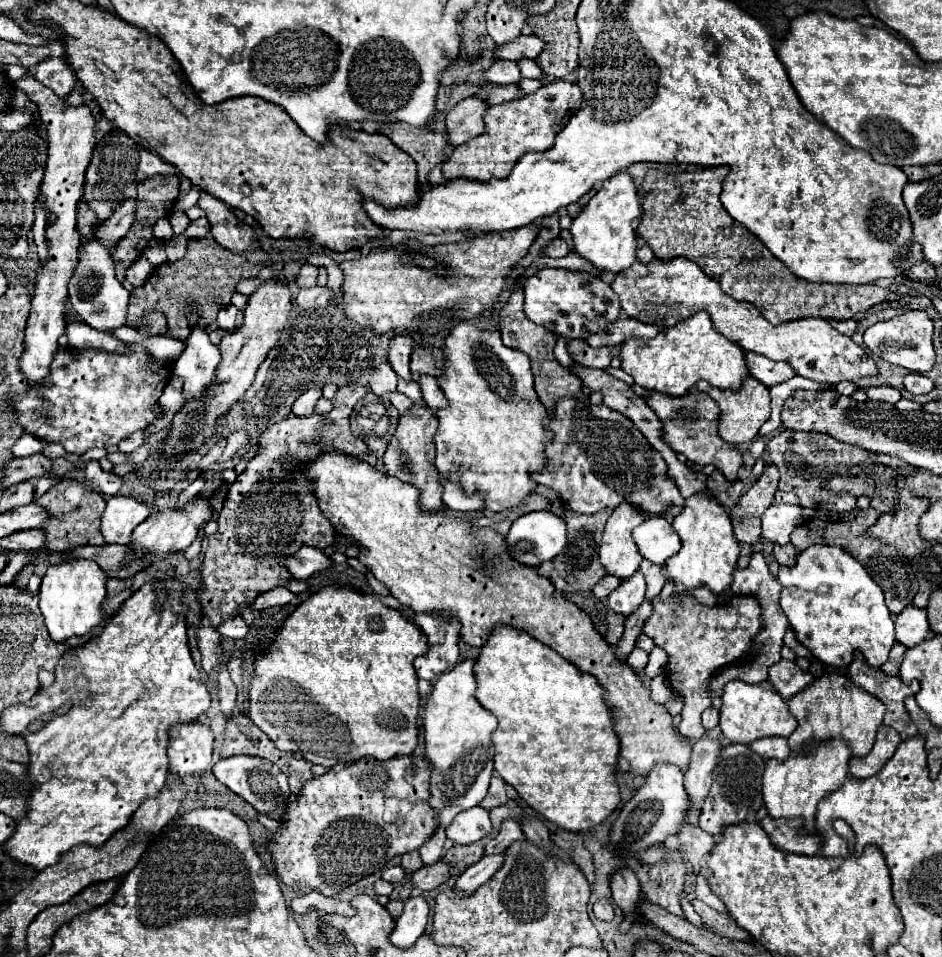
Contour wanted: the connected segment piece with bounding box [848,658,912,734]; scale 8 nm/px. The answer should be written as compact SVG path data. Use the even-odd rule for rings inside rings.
M864 658L852 660L852 664L848 666L848 676L856 686L870 692L886 706L884 724L904 734L910 722L910 716L904 708L904 698L912 696L912 690L904 682L900 682L900 676L888 676L880 668L868 666Z

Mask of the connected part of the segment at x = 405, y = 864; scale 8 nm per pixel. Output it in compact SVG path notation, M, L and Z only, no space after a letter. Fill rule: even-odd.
M406 852L406 854L402 856L402 868L404 868L408 874L416 872L418 868L422 868L422 860L420 860L418 852Z

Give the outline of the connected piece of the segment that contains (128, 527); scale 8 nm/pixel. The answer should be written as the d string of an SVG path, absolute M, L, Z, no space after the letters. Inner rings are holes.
M112 496L102 514L102 534L108 544L128 544L132 530L150 516L146 504L132 496Z

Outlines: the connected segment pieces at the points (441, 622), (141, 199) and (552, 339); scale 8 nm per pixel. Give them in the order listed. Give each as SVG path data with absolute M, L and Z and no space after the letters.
M414 614L414 622L428 636L428 652L414 660L418 678L436 680L448 668L458 662L458 622L438 618L432 614Z
M178 176L172 178L150 178L140 182L134 224L130 232L118 242L120 250L146 250L148 242L154 238L154 224L158 218L170 214L178 196Z
M514 288L508 302L502 306L498 318L500 318L500 334L502 334L502 342L508 348L516 348L524 354L530 356L532 360L532 374L534 374L534 388L536 394L540 398L540 402L544 404L544 408L552 414L558 400L560 398L576 398L582 396L582 382L580 378L576 378L570 370L566 370L554 356L554 344L556 344L556 334L552 334L552 330L544 330L542 326L536 326L534 322L528 322L528 318L524 318L524 310L522 310L522 302L524 302L524 292L522 288Z

